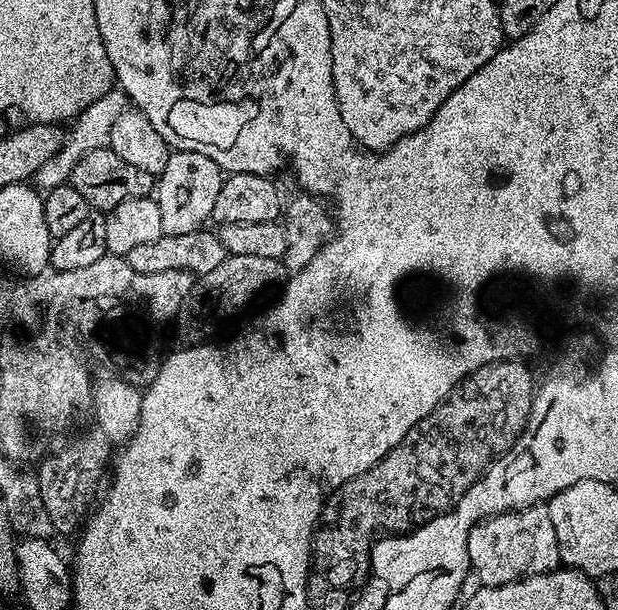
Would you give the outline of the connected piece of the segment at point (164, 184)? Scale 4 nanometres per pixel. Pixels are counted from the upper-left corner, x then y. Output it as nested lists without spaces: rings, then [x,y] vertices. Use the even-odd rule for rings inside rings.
[[[172,150],[165,169],[157,177],[157,202],[161,209],[161,225],[168,235],[189,233],[200,230],[203,222],[208,222],[213,213],[213,205],[217,205],[217,193],[221,193],[221,185],[225,178],[224,172],[209,157],[192,151]]]

